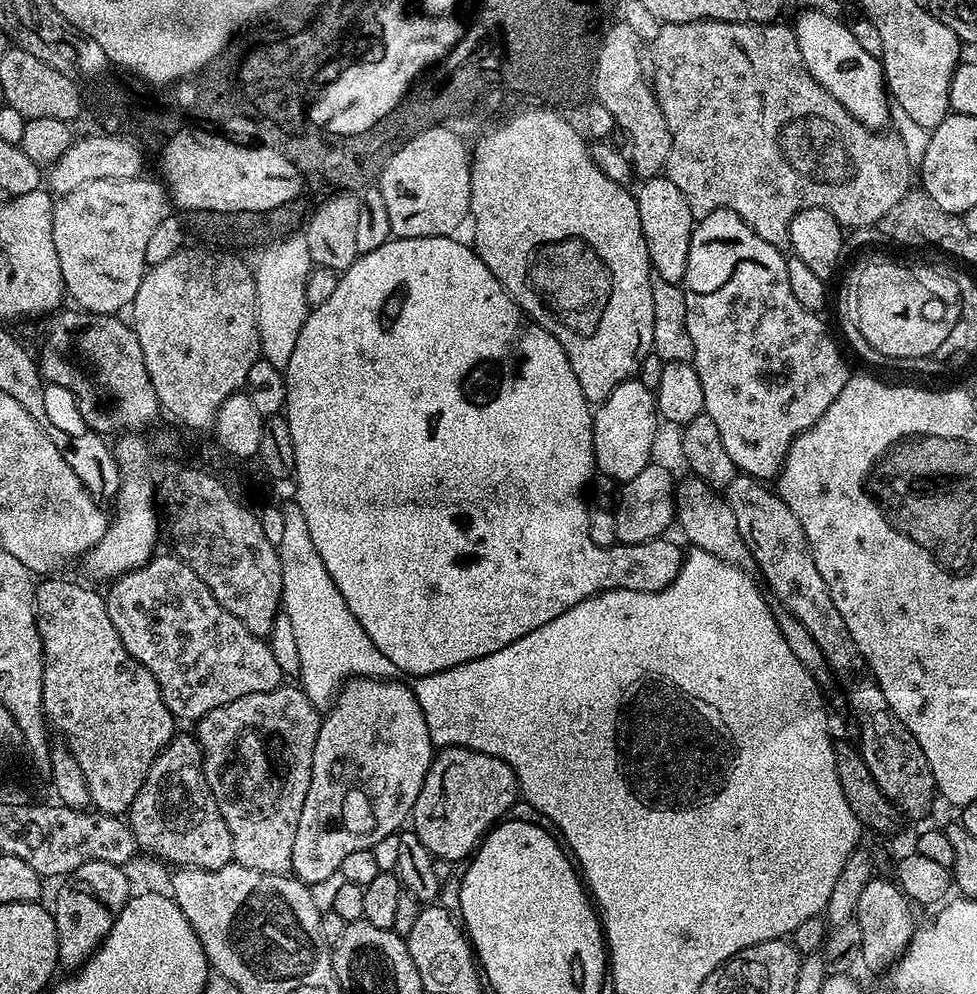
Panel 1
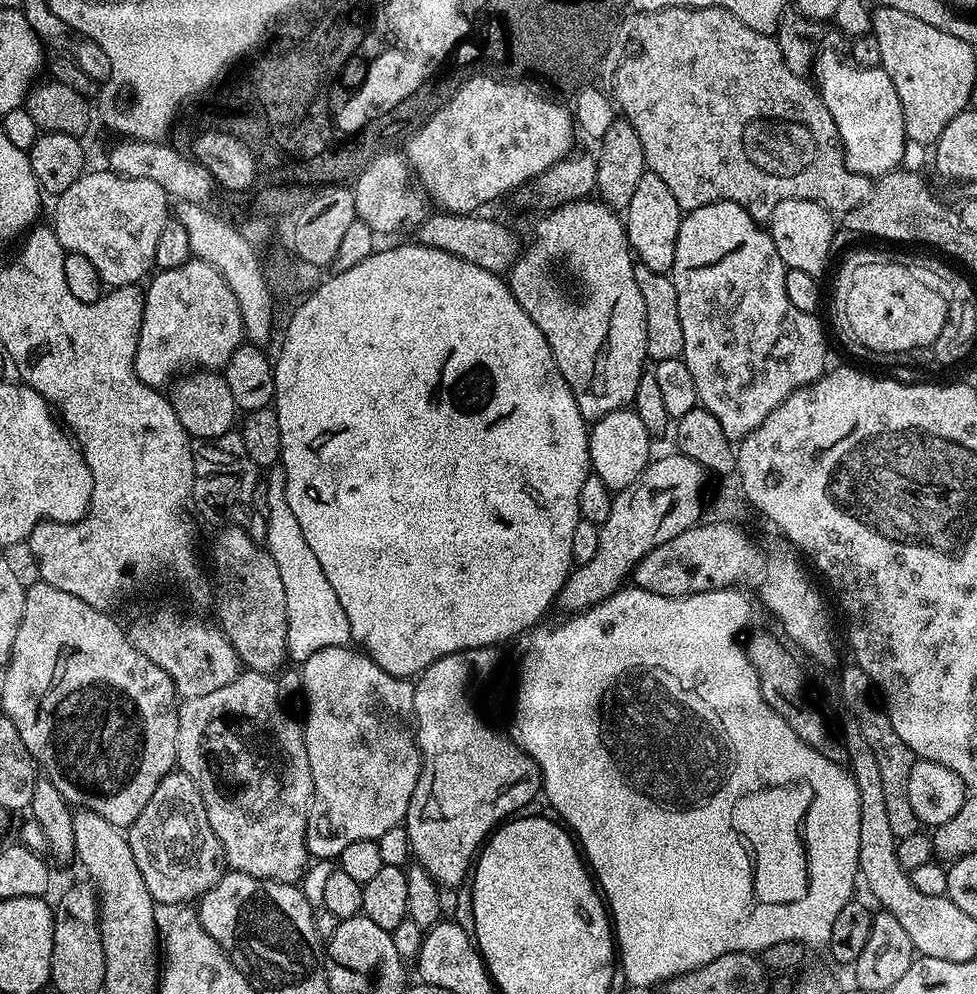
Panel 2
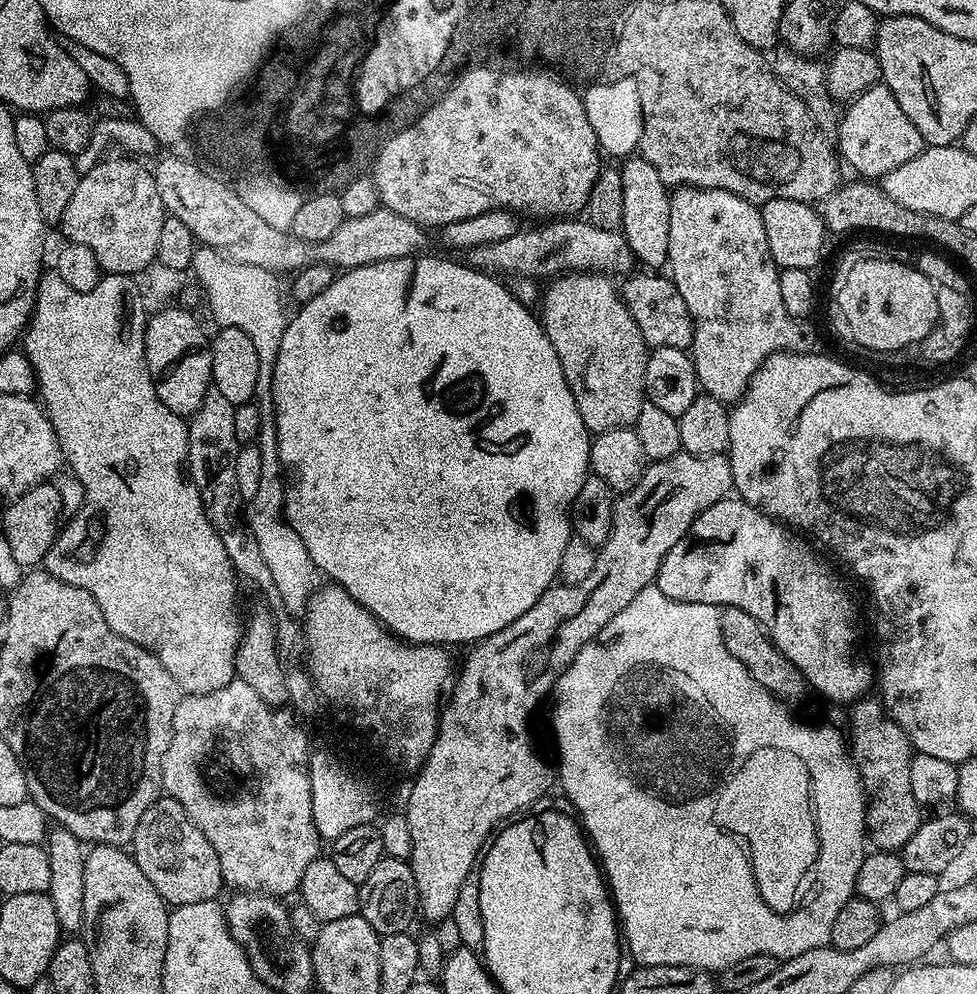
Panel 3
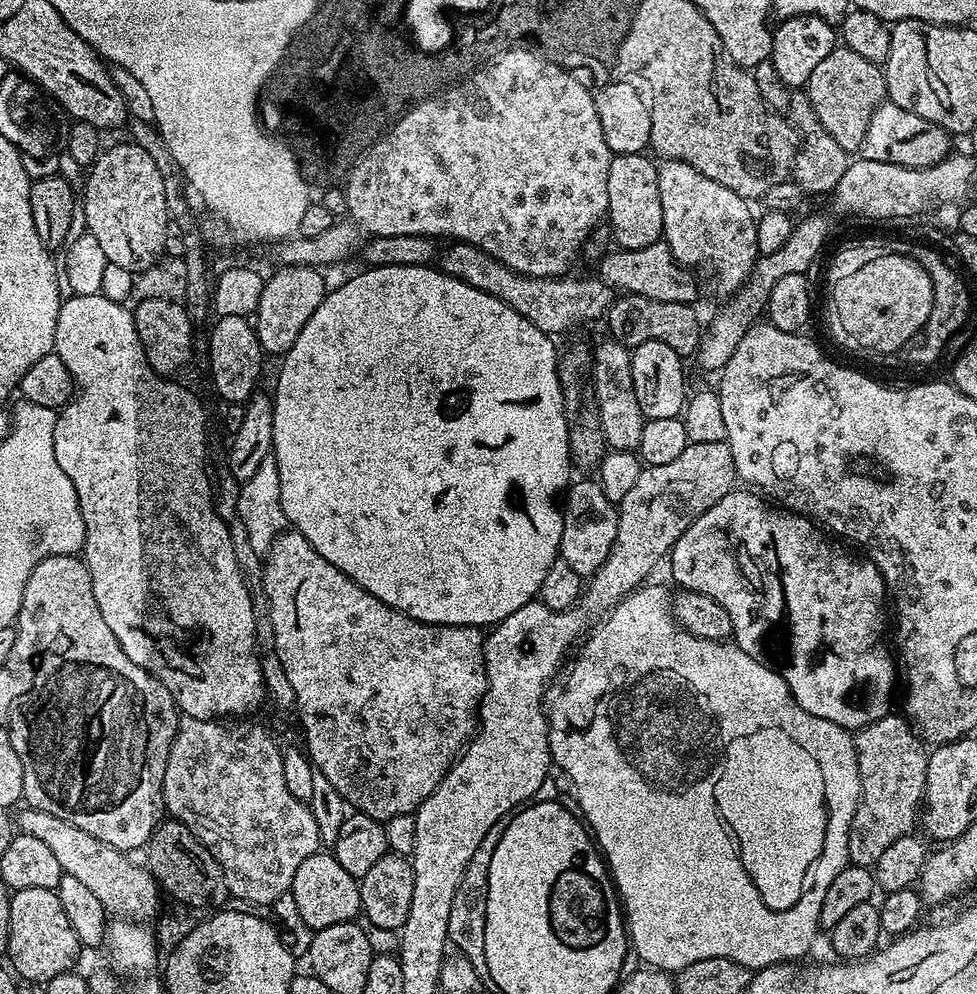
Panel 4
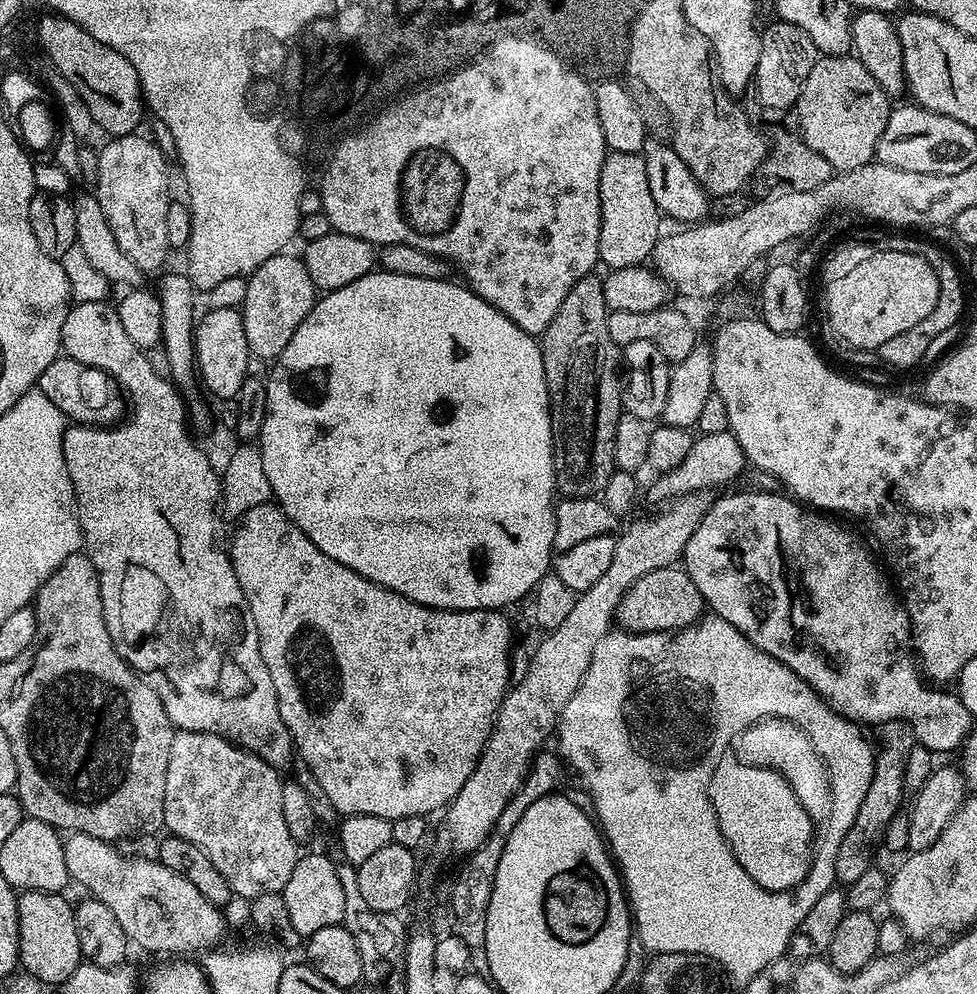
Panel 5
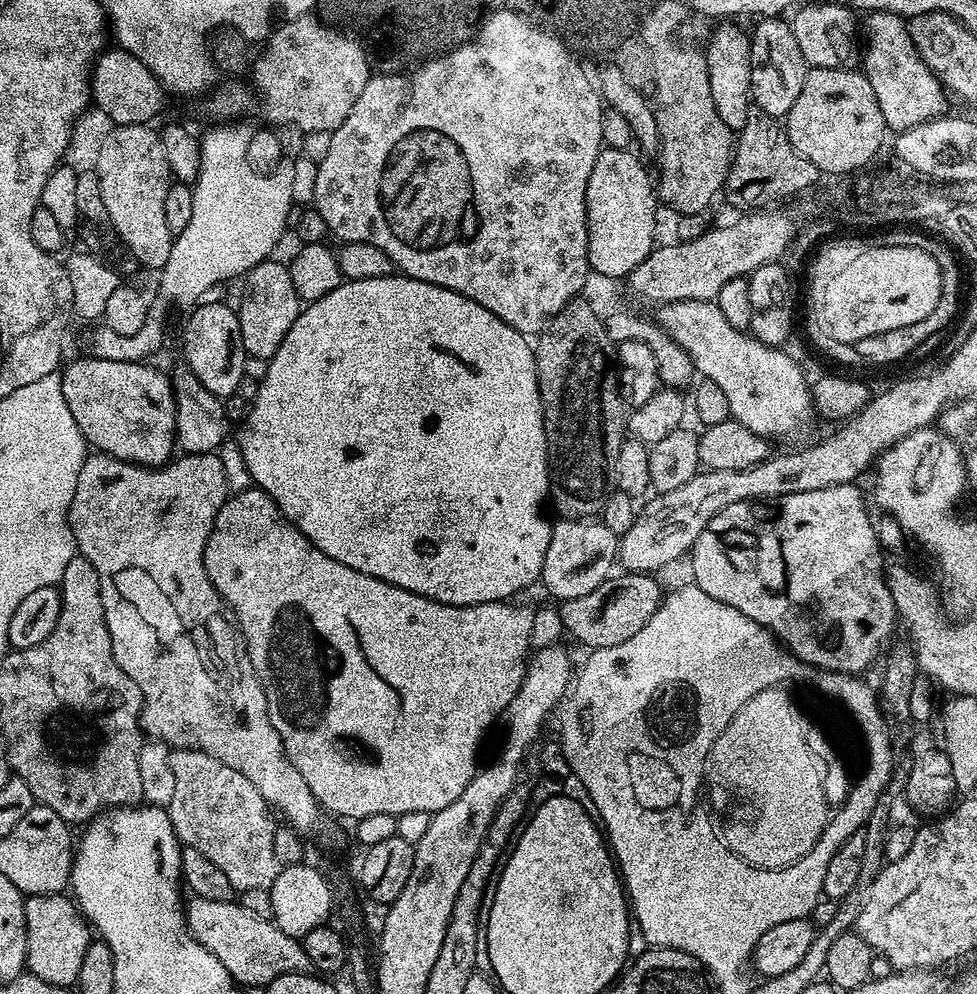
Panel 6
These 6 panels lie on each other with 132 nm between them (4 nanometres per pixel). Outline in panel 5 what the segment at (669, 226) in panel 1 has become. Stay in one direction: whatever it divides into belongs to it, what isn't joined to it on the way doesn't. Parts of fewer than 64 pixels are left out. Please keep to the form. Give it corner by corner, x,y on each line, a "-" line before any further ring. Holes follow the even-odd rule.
609,151
604,157
600,179
600,227
601,265
613,268
634,268
643,265
651,257
656,241
662,235
662,213
650,194
650,182
646,182
646,162
643,155
634,152

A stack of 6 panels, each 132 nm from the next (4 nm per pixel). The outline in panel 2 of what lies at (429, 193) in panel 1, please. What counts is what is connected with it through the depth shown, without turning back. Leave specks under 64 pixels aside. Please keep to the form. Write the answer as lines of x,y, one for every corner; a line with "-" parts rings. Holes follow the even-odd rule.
386,156
376,160
368,168
365,178
360,180
356,188
352,188
354,206
357,208
357,218
366,222
370,230
377,234
383,232
411,233
419,224
430,215
430,200
425,193
419,195
408,184
407,172
404,164
394,156

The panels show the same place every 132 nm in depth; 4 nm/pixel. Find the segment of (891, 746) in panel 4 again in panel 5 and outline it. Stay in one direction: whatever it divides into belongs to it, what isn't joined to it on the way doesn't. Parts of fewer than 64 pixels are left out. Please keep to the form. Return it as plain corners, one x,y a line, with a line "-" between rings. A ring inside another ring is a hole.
888,748
885,752
882,750
876,752
876,765
874,766
874,778
870,782
870,790
866,790
866,798
862,798
862,807
858,810
858,818
854,818
854,826
850,826
850,830
846,830
846,838
842,838
842,846
838,846
838,854
834,854
834,874
837,881
841,885
847,886
858,882
858,878
862,878
862,874
866,874
866,870
870,870
874,867
874,861
877,856
877,851
885,843
884,835
888,832
888,827
892,824
892,819
896,816
896,811
900,808
900,803
904,800
904,756
896,748

